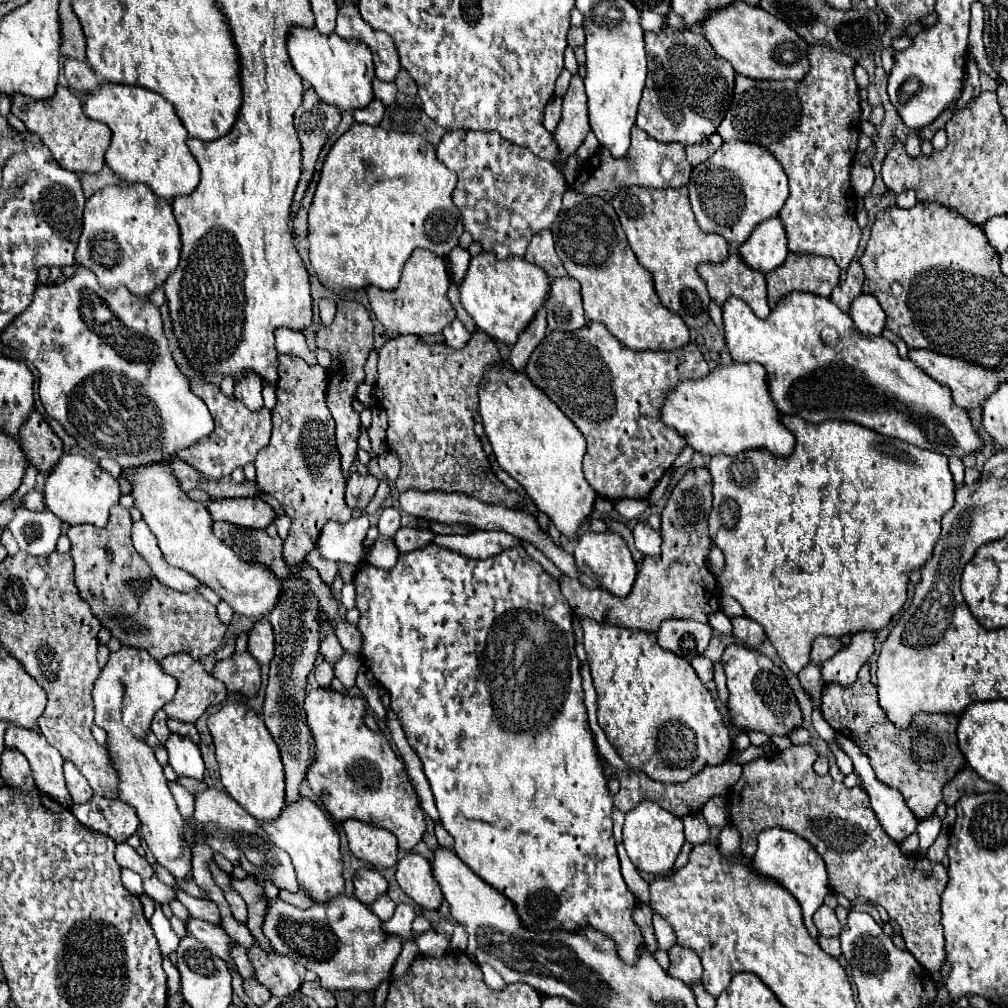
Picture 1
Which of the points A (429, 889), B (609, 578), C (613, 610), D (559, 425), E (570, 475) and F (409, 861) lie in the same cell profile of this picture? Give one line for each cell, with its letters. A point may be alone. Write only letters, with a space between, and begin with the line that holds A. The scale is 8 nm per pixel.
A F
B
C
D E

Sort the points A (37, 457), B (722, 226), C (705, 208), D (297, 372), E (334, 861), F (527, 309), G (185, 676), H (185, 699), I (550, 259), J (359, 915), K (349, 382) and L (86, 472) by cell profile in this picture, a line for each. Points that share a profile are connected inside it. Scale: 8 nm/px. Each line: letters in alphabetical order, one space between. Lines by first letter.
A
B C
D
E
F
G H
I
J
K
L

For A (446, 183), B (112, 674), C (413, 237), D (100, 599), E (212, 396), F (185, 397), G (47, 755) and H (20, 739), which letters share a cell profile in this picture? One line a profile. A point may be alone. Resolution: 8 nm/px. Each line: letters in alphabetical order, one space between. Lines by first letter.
A C
B
D
E
F
G H

